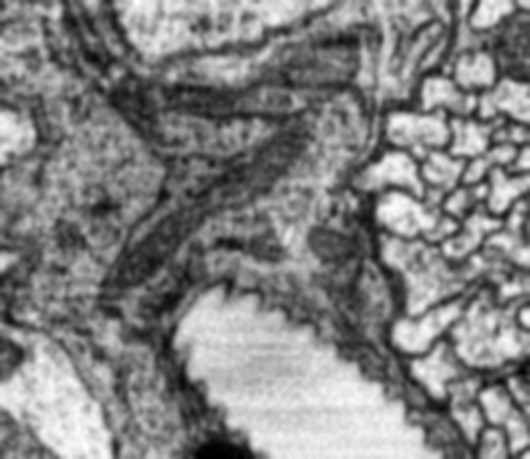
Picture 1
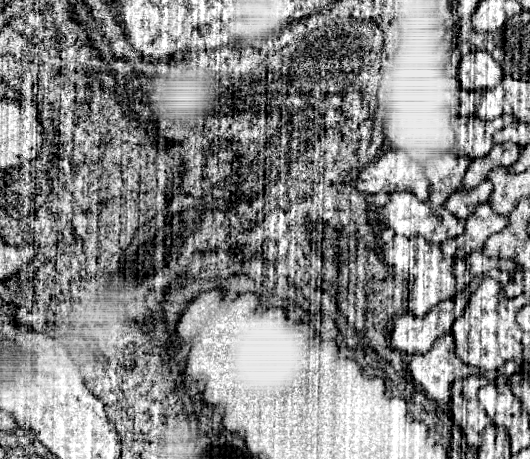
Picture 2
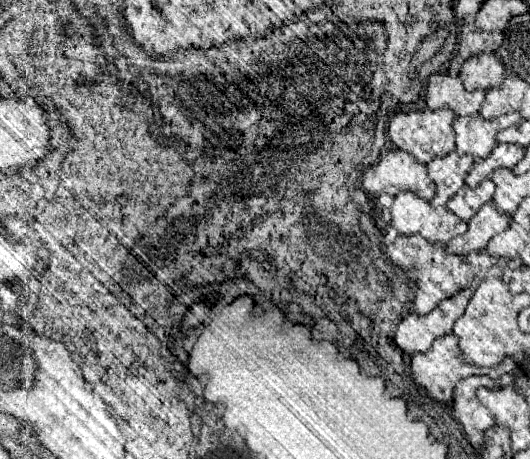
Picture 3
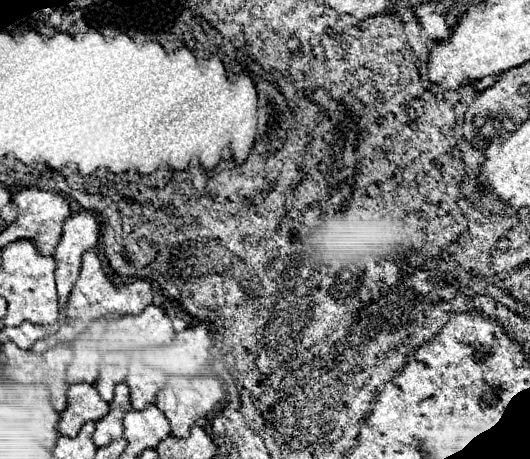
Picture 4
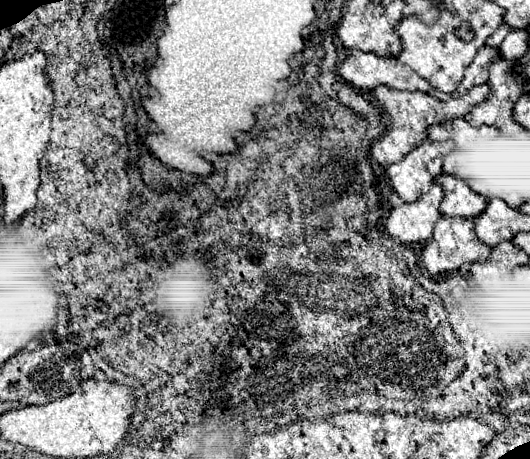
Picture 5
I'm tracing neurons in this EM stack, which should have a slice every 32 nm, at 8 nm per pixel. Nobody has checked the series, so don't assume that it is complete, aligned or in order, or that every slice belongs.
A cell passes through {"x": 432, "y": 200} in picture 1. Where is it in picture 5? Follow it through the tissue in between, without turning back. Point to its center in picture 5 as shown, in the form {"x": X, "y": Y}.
{"x": 459, "y": 200}

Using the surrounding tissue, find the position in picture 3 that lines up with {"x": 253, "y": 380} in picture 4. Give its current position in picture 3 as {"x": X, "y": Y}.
{"x": 361, "y": 113}

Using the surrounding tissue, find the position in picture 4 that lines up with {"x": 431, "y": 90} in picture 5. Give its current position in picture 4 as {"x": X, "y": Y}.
{"x": 61, "y": 306}

